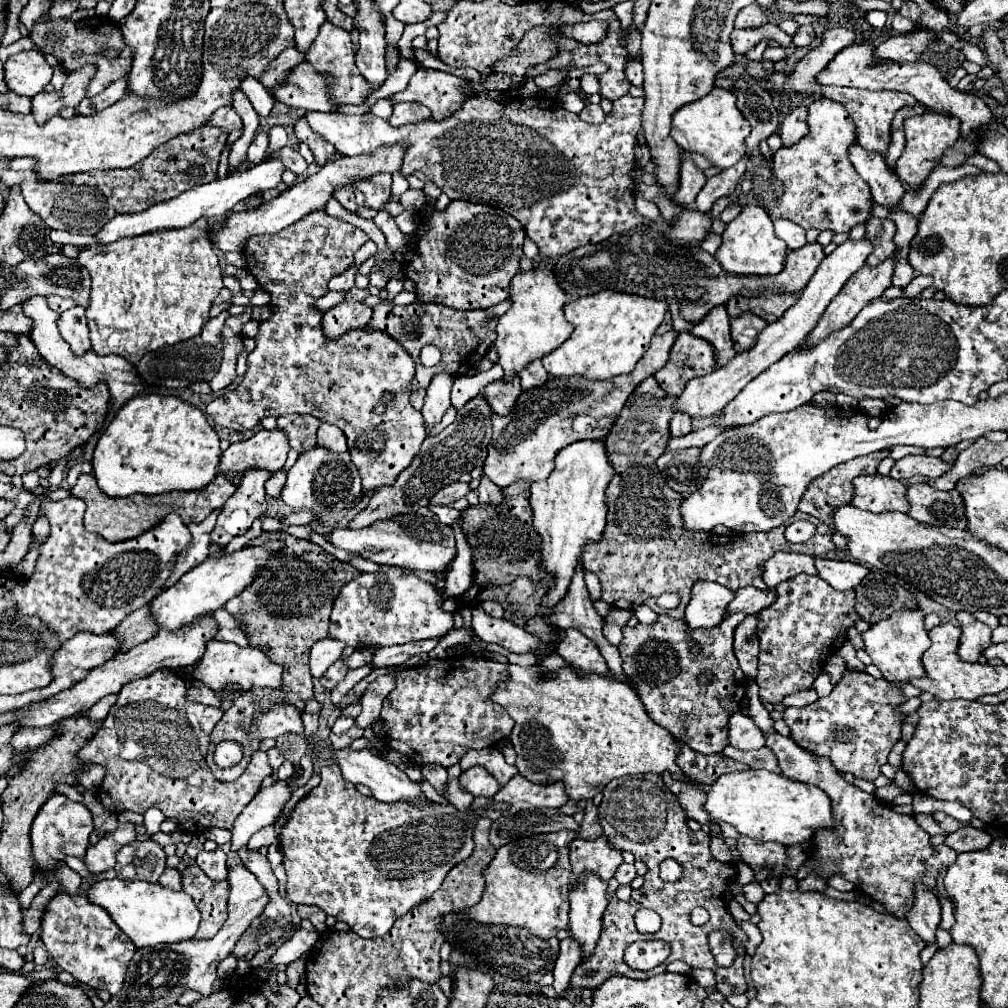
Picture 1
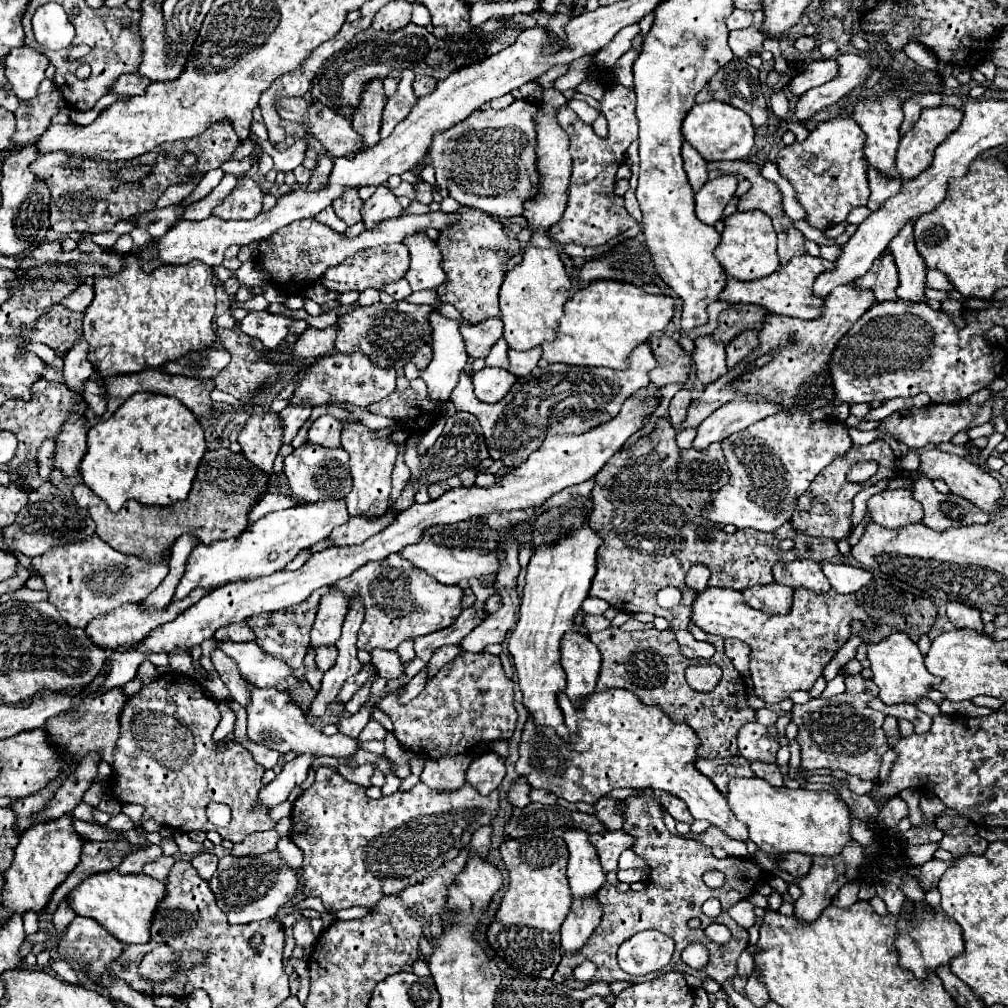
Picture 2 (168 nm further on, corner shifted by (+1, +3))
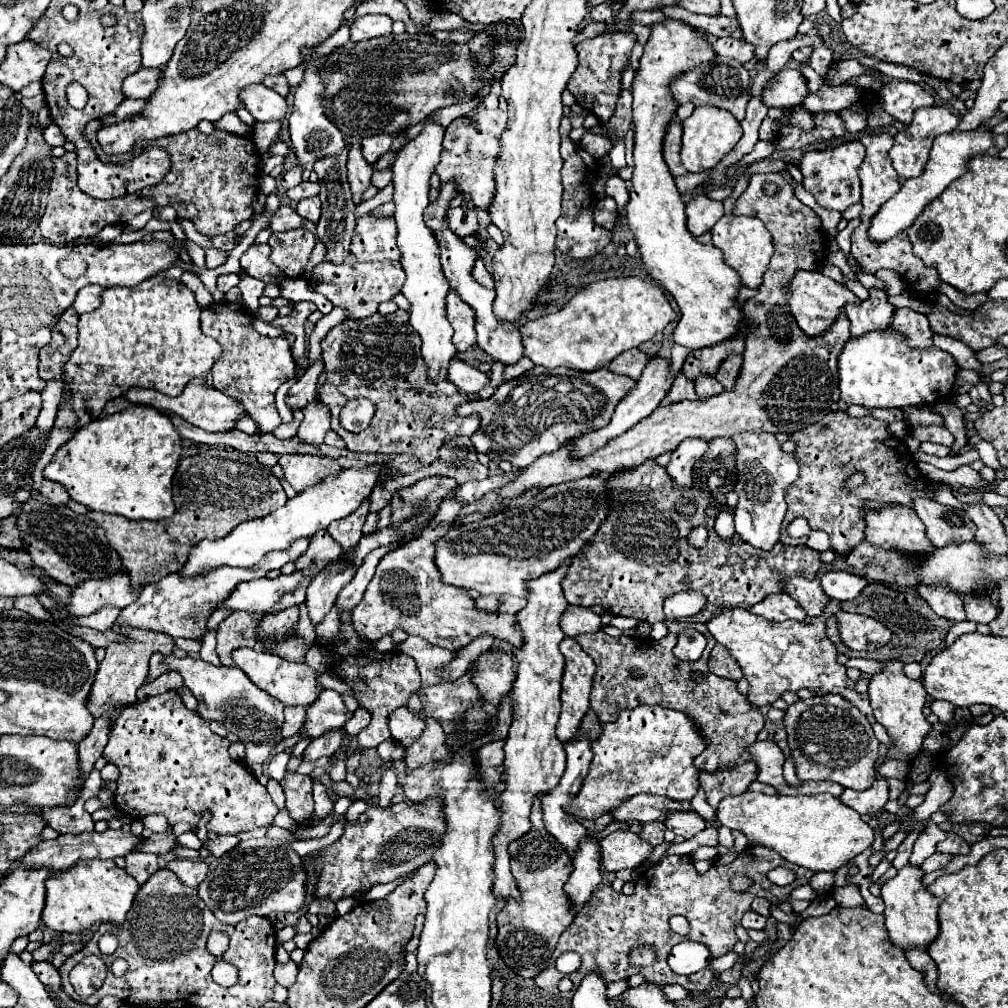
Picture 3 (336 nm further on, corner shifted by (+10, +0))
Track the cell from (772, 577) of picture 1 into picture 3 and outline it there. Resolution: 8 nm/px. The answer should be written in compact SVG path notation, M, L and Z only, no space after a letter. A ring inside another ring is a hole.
M792 576L782 582L782 588L806 610L808 616L818 616L830 600L816 578L808 580L804 576Z

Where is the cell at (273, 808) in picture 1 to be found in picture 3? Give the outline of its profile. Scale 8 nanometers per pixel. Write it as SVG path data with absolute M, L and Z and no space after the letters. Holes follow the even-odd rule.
M340 728L340 730L330 730L330 732L326 732L324 736L314 738L300 758L302 758L302 760L316 762L316 760L322 758L322 756L332 756L332 754L340 748L342 736L344 736L344 730Z

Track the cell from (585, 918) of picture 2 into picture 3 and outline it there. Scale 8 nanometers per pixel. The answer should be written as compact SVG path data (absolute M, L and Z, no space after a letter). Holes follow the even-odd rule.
M586 836L584 844L580 844L580 850L576 852L576 858L574 858L574 872L564 884L564 892L576 914L590 902L592 892L600 884L600 880L602 876L600 876L598 840Z

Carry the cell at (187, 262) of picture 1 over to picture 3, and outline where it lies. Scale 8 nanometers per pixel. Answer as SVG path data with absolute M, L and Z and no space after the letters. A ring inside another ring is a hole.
M152 276L140 286L132 288L104 288L102 304L94 312L80 314L78 346L72 352L70 360L64 364L64 378L72 382L74 406L76 414L80 414L80 426L100 418L104 404L116 396L122 396L132 386L154 388L168 396L176 396L192 378L206 378L208 370L220 356L220 344L216 344L214 338L202 334L200 314L202 308L198 306L194 292L186 284L170 280L166 276Z

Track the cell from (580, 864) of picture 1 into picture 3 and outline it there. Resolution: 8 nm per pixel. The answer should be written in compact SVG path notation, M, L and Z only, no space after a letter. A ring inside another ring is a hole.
M612 832L610 836L600 840L602 850L602 866L608 872L618 872L622 868L634 870L640 866L646 856L652 852L652 846L638 838L632 832Z

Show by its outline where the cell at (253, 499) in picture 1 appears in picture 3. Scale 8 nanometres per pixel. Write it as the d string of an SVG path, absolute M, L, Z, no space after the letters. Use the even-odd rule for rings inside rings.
M210 304L202 310L202 332L212 336L222 346L222 356L212 366L212 386L236 402L240 402L246 414L256 420L258 434L270 434L280 426L280 414L274 404L274 394L280 384L294 376L294 358L284 336L266 338L260 336L248 318L248 310L240 304Z

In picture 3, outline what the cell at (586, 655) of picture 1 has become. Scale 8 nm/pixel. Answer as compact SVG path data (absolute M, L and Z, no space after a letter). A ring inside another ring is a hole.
M564 638L560 642L560 652L566 658L566 666L562 676L562 712L556 736L562 742L568 742L578 732L580 722L590 708L588 696L594 678L594 662L574 638Z

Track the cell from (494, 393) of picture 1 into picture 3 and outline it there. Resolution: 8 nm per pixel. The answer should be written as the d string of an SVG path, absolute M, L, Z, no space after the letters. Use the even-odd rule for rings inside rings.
M460 358L452 360L450 372L448 372L448 380L452 384L456 384L464 394L478 394L482 388L486 388L490 384L490 376L488 374L480 372L474 366L468 366Z

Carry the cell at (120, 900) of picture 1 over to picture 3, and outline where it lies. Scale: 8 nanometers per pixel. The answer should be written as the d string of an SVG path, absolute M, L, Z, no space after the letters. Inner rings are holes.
M84 860L76 862L64 874L52 874L46 882L46 906L42 920L48 928L56 932L86 932L94 924L114 924L122 926L128 910L132 908L134 896L140 884L118 868L114 860Z

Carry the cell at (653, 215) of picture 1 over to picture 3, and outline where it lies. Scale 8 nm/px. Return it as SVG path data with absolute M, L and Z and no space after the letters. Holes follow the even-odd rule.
M612 176L606 182L606 194L616 200L618 210L622 212L624 206L626 206L626 202L628 202L628 190L626 190L626 184L624 184L624 180L620 176Z

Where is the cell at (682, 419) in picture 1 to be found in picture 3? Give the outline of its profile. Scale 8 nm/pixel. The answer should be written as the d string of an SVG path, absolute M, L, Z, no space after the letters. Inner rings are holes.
M681 370L678 372L678 376L676 376L670 392L668 392L666 398L662 400L662 406L666 406L666 404L676 404L676 402L680 402L680 400L696 400L696 398L698 398L698 396L696 396L696 392L694 392L694 382Z

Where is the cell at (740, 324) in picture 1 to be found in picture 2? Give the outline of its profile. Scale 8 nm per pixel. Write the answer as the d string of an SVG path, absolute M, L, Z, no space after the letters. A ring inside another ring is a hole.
M743 331L739 337L735 337L727 347L727 367L733 369L741 359L745 359L755 347L759 345L757 341L757 331Z

